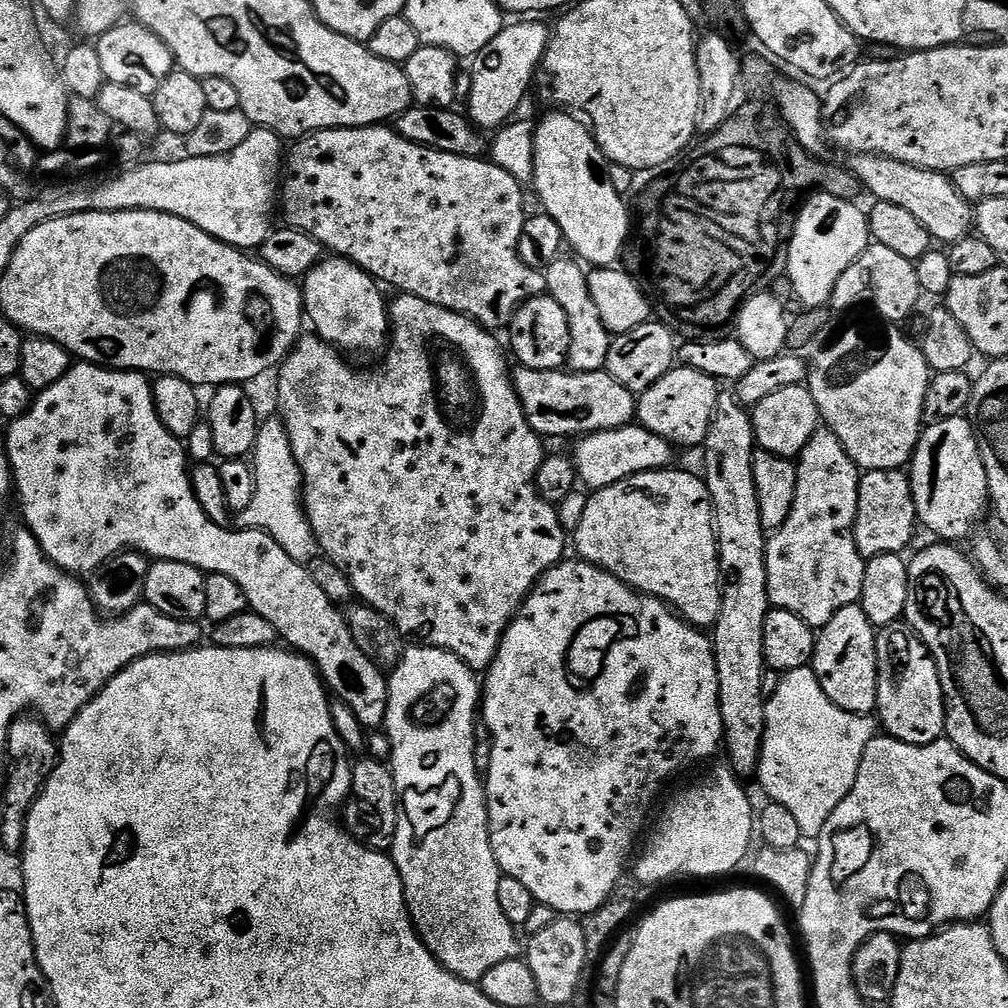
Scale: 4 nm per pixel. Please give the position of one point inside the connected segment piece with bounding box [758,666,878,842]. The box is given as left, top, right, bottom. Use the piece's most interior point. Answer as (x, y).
(812, 748)

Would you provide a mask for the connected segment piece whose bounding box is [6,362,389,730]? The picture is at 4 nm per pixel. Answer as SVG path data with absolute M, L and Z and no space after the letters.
M76 362L69 368L66 375L58 378L58 382L54 382L54 386L42 390L33 399L30 410L26 414L22 414L22 418L13 420L7 425L8 465L12 467L14 496L15 499L20 499L20 512L24 515L23 523L32 531L34 538L38 538L38 542L47 556L59 568L63 568L65 572L73 574L84 574L80 572L85 572L85 574L91 574L120 552L131 550L133 552L142 552L153 561L173 560L174 562L186 562L190 566L200 569L205 574L226 574L226 578L234 578L234 582L238 582L238 586L242 586L242 594L246 594L249 609L258 613L262 618L266 618L266 622L270 622L270 626L274 626L277 637L289 649L308 657L316 665L316 671L319 672L321 680L330 689L331 695L339 703L350 706L354 718L358 718L358 722L362 727L365 730L383 729L386 722L386 714L388 713L389 677L386 675L385 669L378 667L374 662L370 662L370 658L366 658L366 654L362 654L362 649L358 647L358 642L354 642L354 638L350 634L345 613L343 611L339 612L332 605L332 600L328 597L327 590L308 573L309 569L305 565L294 562L294 558L290 558L290 554L286 554L286 550L282 550L282 546L278 546L278 542L274 542L274 538L270 538L264 532L223 528L214 522L210 522L210 518L206 518L206 510L202 510L202 506L192 489L190 461L185 445L177 440L174 434L170 434L170 430L166 430L166 426L158 418L152 385L153 381L143 372L113 370L111 368L102 368L98 364Z

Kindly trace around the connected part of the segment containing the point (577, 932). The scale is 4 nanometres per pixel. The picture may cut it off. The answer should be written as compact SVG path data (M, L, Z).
M557 918L546 930L538 930L538 934L527 937L526 963L530 966L530 974L534 974L534 982L538 982L538 994L545 1005L571 1005L575 1001L585 962L586 934L579 919Z

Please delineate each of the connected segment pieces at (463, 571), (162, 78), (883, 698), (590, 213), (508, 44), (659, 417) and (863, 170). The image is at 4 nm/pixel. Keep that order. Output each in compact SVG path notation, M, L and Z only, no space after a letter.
M403 294L397 295L390 304L390 343L383 353L380 365L377 366L373 372L359 372L356 368L351 368L347 364L345 357L341 355L337 349L333 348L331 344L327 344L325 340L321 340L315 334L301 335L297 340L296 345L289 352L284 359L283 364L279 365L278 373L280 377L276 380L276 400L280 403L280 412L278 412L279 419L284 422L284 429L288 432L290 438L290 446L294 458L300 467L300 475L304 478L304 486L302 495L304 498L304 514L307 516L310 526L314 530L316 540L320 544L320 552L323 555L328 555L328 560L341 572L342 575L348 579L348 584L357 592L359 599L363 603L368 604L374 610L378 610L378 614L386 614L386 618L390 618L390 622L394 622L394 626L400 631L405 638L414 639L421 645L430 648L440 648L444 652L454 654L462 661L467 668L472 669L473 672L480 674L489 668L492 660L496 657L496 651L500 645L500 639L504 637L504 632L508 629L512 619L516 616L516 612L524 604L524 599L531 594L533 588L541 578L548 573L549 570L561 560L565 559L566 552L564 552L564 539L566 533L564 527L560 524L560 513L553 505L547 504L546 501L538 494L536 489L536 475L538 474L538 466L542 466L546 449L544 449L545 441L539 436L531 426L528 425L526 414L522 410L522 402L518 398L516 388L512 384L512 372L508 364L504 361L504 352L500 349L500 344L495 340L493 333L482 325L476 324L469 316L463 316L457 312L446 310L442 306L434 306L434 302L426 302L417 296L406 296Z
M121 22L117 28L110 30L95 41L98 59L102 61L102 74L109 84L130 86L130 90L138 90L138 94L152 97L166 82L166 78L174 71L172 51L143 24L139 22Z
M889 626L876 633L876 712L883 731L907 744L929 744L945 735L944 691L936 663L919 636L907 627Z
M568 110L549 112L552 113L542 117L532 133L531 183L536 184L536 196L544 207L541 209L558 222L565 245L572 247L585 265L615 265L628 236L630 240L630 228L628 232L628 208L620 201L619 190L608 181L604 151L583 119Z
M524 18L521 24L505 23L498 38L490 42L471 61L470 94L466 98L466 115L481 130L500 130L513 118L520 108L528 87L533 87L538 76L544 51L548 49L549 25L539 24L539 19Z
M673 367L654 386L639 393L636 414L640 427L658 434L658 438L668 441L673 446L681 444L684 448L703 445L710 430L710 422L716 413L718 399L717 381L711 380L693 368Z
M856 154L851 157L850 171L860 179L861 189L865 193L876 196L879 202L890 202L890 206L902 206L926 226L933 241L951 246L963 236L969 235L974 224L974 212L969 201L958 194L951 179L943 172L931 172L918 166L910 166L906 162L887 160L885 156L869 156Z

